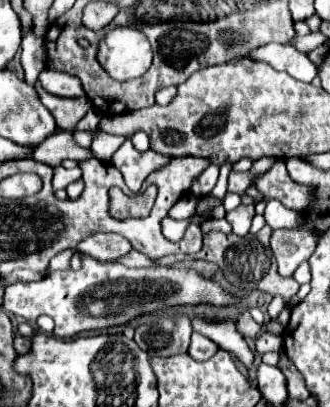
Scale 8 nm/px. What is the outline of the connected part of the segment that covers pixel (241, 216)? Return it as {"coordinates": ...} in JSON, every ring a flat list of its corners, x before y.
{"coordinates":[[239,205,237,209,227,213,227,221,231,223,232,232,240,237,244,237,249,233,251,227,251,219,255,215,253,205]]}

